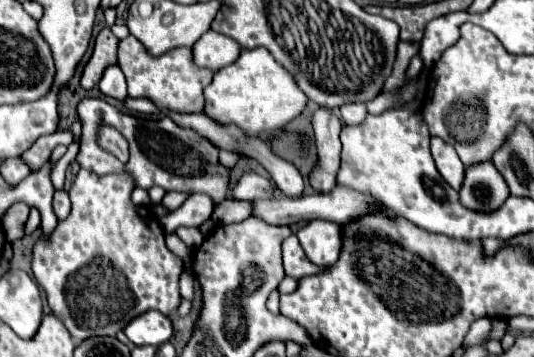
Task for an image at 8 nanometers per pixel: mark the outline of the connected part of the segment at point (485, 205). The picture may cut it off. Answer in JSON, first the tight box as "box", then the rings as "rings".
{"box":[459,163,509,211],"rings":[[[479,163],[479,167],[467,169],[467,183],[463,183],[459,195],[463,205],[475,211],[491,211],[503,205],[503,199],[509,197],[509,191],[493,163]]]}

